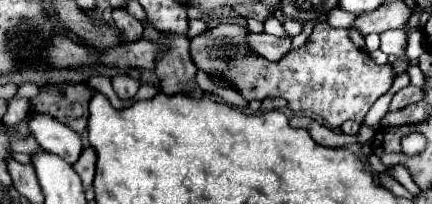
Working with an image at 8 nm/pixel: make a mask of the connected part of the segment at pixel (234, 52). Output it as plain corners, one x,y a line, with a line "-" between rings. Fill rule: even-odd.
317,22
307,42
279,62
253,58
249,46
245,46
247,28
237,24
219,24
191,38
191,56
199,70
229,80
235,90
247,100
263,98
285,98
289,110
309,110
321,116
329,126
339,128
347,120
363,124
365,114
373,102
383,96
393,84
393,68
389,64
377,66
367,52
353,46
349,30
333,28
327,22

